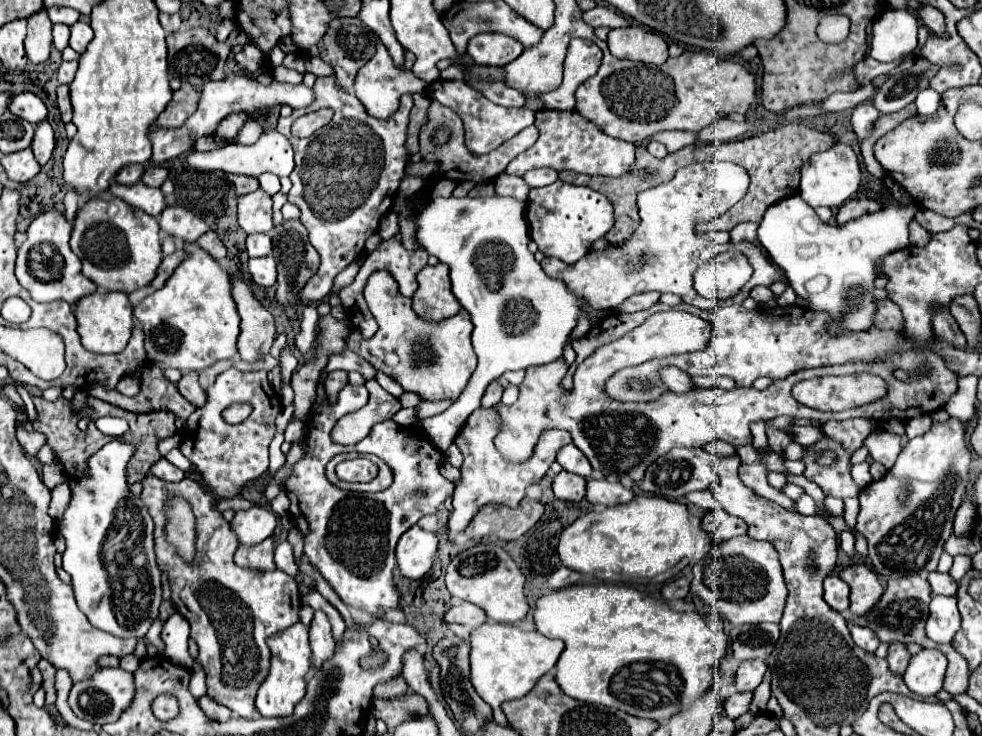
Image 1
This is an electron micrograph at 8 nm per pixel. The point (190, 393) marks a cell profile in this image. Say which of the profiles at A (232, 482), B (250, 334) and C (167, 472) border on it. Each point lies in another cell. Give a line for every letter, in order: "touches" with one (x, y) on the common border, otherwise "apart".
A: touches (205, 401)
B: apart
C: apart

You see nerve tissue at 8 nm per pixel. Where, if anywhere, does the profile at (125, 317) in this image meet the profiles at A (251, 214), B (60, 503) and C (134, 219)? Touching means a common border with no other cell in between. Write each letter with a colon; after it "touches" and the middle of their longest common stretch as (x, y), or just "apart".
A: apart
B: apart
C: touches (113, 291)

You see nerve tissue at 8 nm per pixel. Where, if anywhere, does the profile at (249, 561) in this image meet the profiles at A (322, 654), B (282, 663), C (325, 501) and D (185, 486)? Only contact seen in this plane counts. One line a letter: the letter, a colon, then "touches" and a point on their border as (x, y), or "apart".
A: apart
B: apart
C: apart
D: touches (248, 568)

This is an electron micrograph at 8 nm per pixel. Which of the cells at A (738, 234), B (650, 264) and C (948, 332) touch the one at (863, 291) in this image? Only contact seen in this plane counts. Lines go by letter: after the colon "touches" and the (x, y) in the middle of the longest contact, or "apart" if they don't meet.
A: touches (756, 232)
B: touches (769, 257)
C: apart

